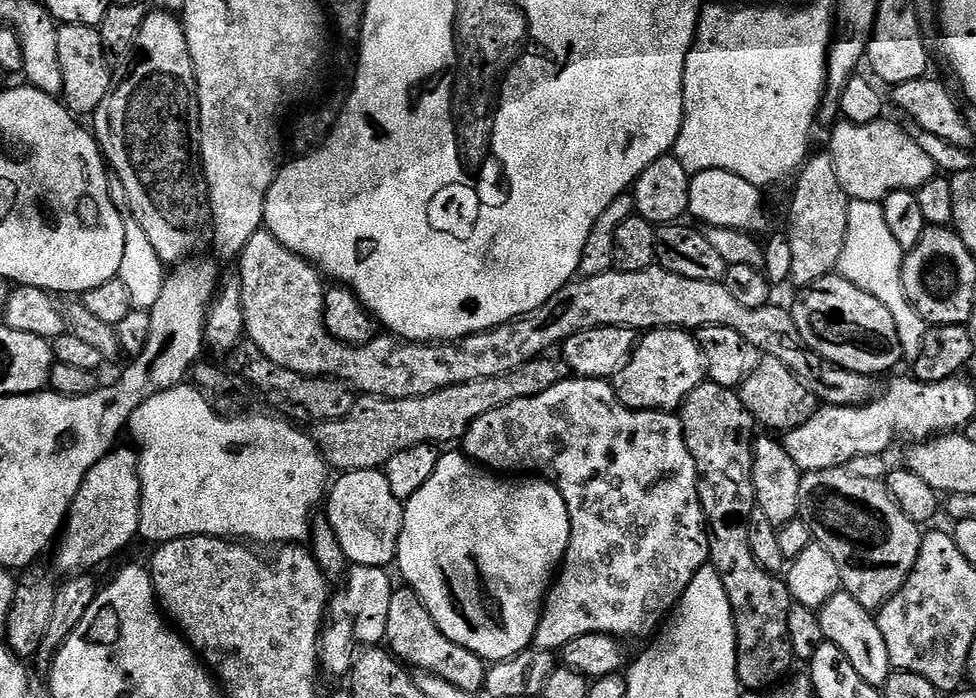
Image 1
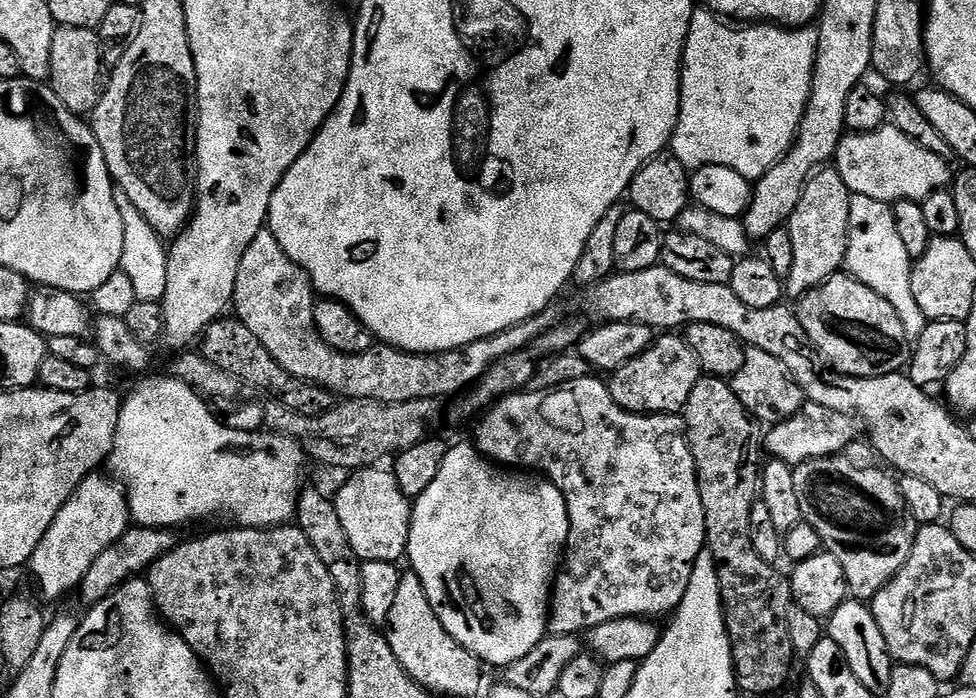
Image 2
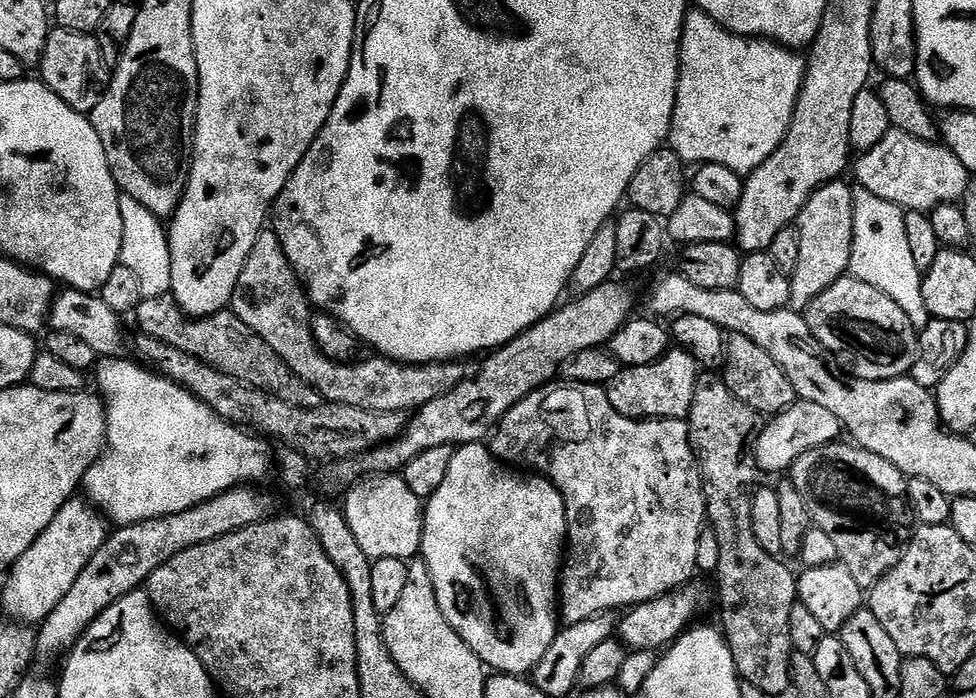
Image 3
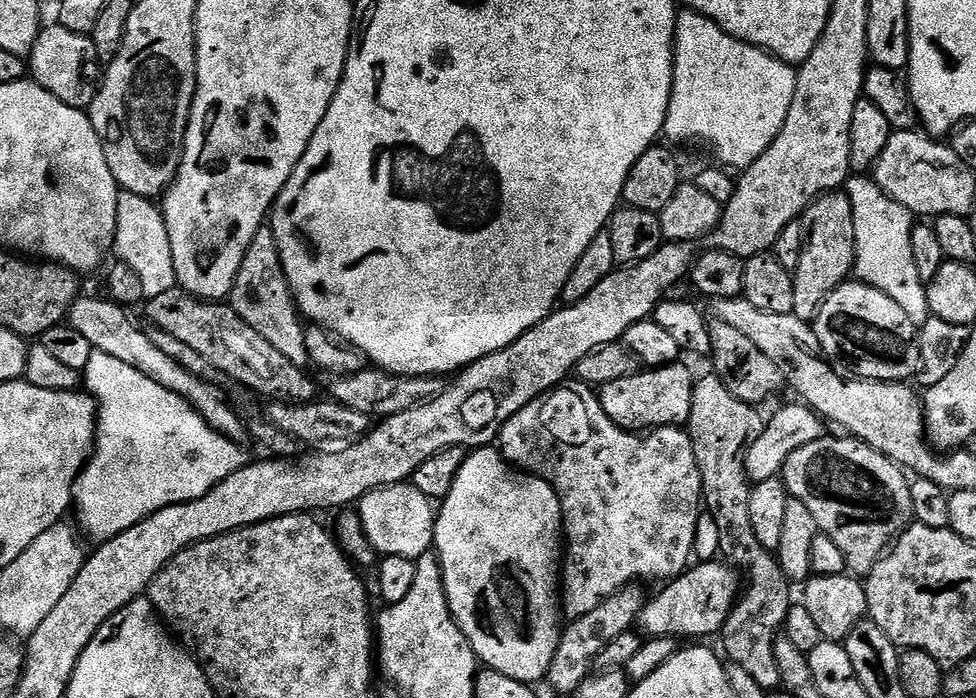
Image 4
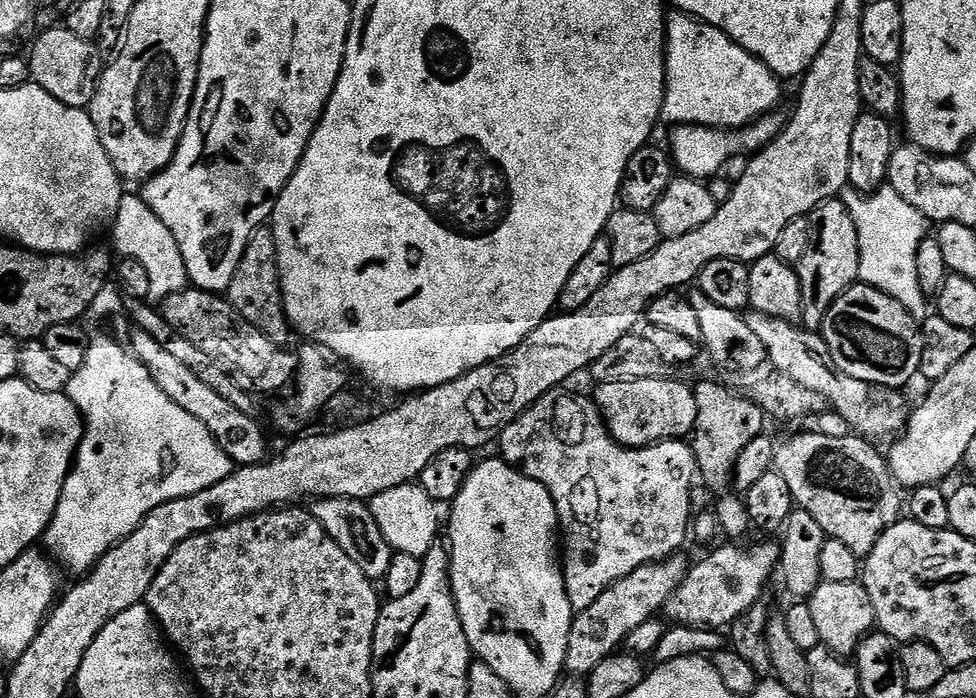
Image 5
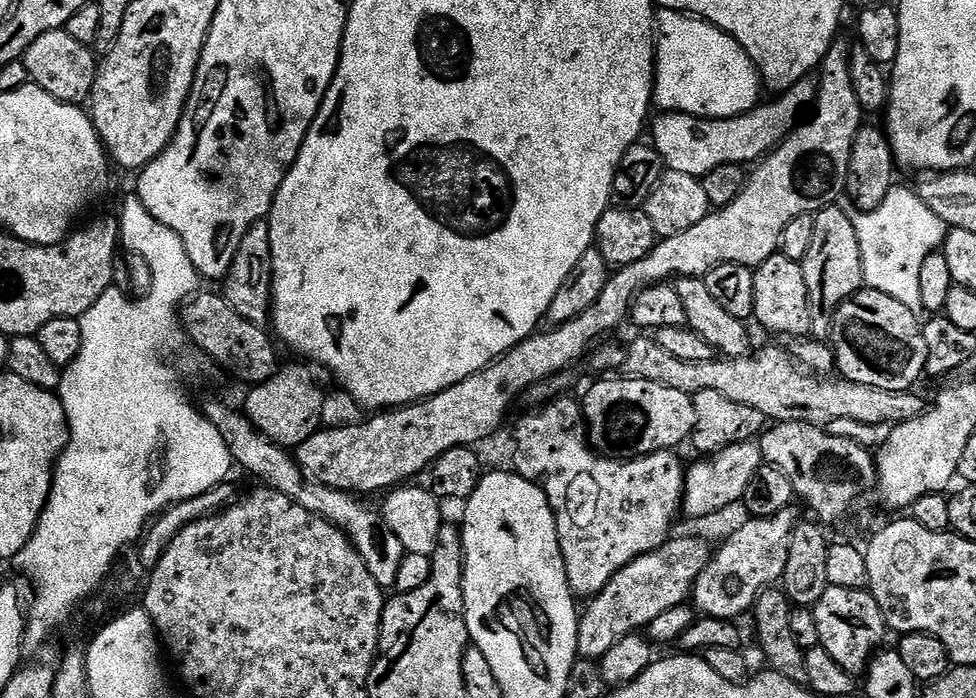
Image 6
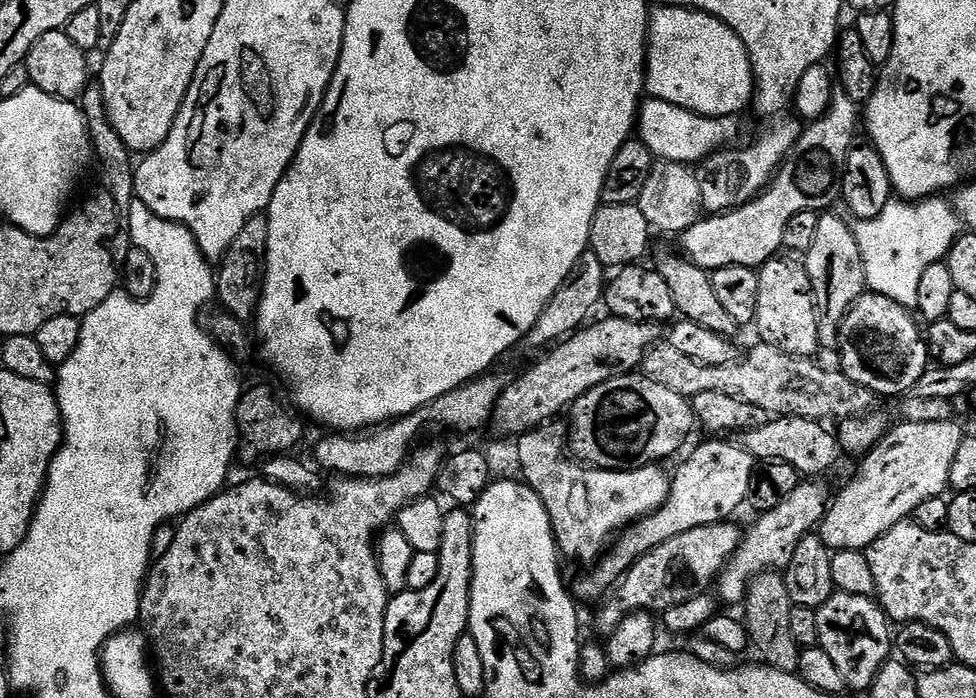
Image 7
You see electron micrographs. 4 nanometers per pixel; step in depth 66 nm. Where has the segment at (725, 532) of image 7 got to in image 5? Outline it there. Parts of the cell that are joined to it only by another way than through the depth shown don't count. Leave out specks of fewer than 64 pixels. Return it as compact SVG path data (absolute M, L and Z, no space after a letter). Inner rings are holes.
M684 554L667 556L646 566L638 566L634 574L626 574L610 590L605 590L586 610L575 613L570 626L570 638L566 646L564 672L587 678L594 666L613 655L623 645L624 639L642 622L655 620L668 607L668 599L682 586L690 567L690 560Z

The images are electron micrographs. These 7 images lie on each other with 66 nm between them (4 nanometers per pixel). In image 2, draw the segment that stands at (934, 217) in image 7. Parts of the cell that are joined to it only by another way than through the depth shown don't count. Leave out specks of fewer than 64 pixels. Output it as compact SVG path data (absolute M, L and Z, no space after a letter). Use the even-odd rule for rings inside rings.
M853 195L850 230L848 231L848 249L844 259L847 275L858 282L870 286L874 294L886 298L902 320L906 334L914 342L922 334L929 320L922 314L922 306L914 302L912 293L912 265L910 254L906 254L906 245L898 235L898 225L894 222L893 205L878 202L878 198L866 198Z

